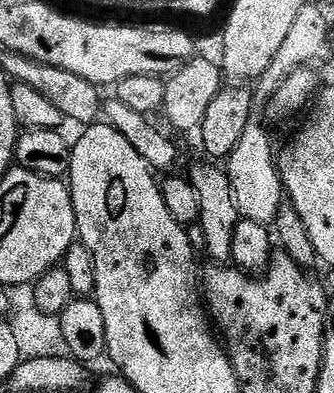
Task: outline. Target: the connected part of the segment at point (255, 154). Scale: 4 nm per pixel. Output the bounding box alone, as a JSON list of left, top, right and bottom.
[228,117,284,224]

